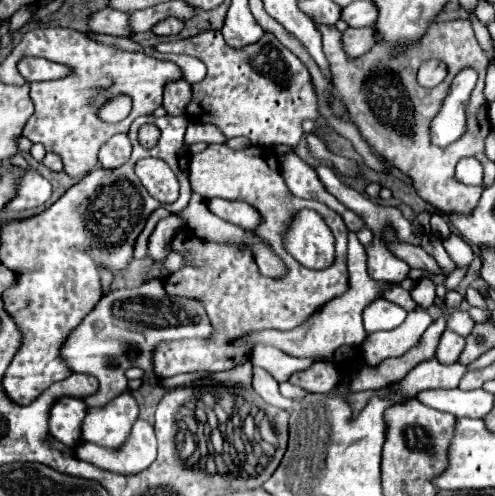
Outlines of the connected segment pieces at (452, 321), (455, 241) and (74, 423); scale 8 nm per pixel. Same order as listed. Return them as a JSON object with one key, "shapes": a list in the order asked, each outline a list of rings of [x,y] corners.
{"shapes":[[[[458,308],[450,312],[448,322],[446,322],[446,330],[452,330],[452,332],[456,332],[460,336],[466,336],[472,330],[472,326],[474,326],[474,322],[470,320],[468,312],[462,312]]],[[[452,234],[448,240],[444,240],[444,248],[446,248],[448,256],[452,258],[452,262],[456,264],[456,268],[466,268],[474,258],[472,246],[456,234]]],[[[64,396],[52,408],[48,416],[48,430],[64,444],[76,446],[80,442],[80,420],[84,418],[86,404],[78,398]]]]}

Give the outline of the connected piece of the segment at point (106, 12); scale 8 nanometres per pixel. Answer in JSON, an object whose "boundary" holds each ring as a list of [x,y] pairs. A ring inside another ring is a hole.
{"boundary":[[[102,8],[88,16],[88,28],[92,32],[114,34],[114,36],[130,36],[128,28],[128,14],[112,8]]]}

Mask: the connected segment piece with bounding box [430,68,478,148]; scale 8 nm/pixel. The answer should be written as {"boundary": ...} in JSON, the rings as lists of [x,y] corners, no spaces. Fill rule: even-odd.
{"boundary":[[[462,68],[454,76],[446,98],[440,104],[438,116],[434,116],[430,122],[430,142],[434,146],[444,148],[464,134],[464,124],[466,124],[464,108],[468,104],[472,88],[476,86],[476,80],[478,74],[474,68]]]}

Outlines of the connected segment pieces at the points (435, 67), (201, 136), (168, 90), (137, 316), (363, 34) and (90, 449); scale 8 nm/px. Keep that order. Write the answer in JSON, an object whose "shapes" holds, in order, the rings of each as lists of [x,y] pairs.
{"shapes":[[[[436,60],[424,62],[418,70],[418,82],[426,88],[432,88],[432,86],[440,84],[444,80],[444,76],[446,76],[446,68],[444,68],[444,64],[440,64]]],[[[190,122],[188,128],[186,128],[186,134],[184,134],[184,144],[190,146],[190,144],[196,144],[196,142],[206,142],[206,144],[212,144],[212,142],[224,142],[226,138],[220,136],[220,132],[216,132],[216,128],[208,126],[208,124],[194,124]]],[[[180,78],[164,86],[164,108],[172,116],[186,116],[186,106],[190,98],[190,84]]],[[[152,280],[132,290],[112,290],[104,294],[100,302],[68,334],[60,346],[60,358],[72,372],[90,374],[98,380],[94,406],[104,406],[124,392],[124,372],[130,366],[140,364],[148,376],[152,374],[150,352],[158,342],[196,336],[206,338],[210,332],[210,320],[202,302],[196,298],[170,296],[164,292],[160,280]]],[[[372,26],[368,28],[346,28],[342,34],[342,48],[350,58],[360,58],[376,44],[376,32]]],[[[136,422],[124,448],[108,452],[106,448],[100,448],[96,444],[80,444],[76,448],[76,456],[112,474],[120,476],[140,474],[144,472],[144,468],[148,468],[148,464],[156,460],[154,428],[148,422]]]]}

